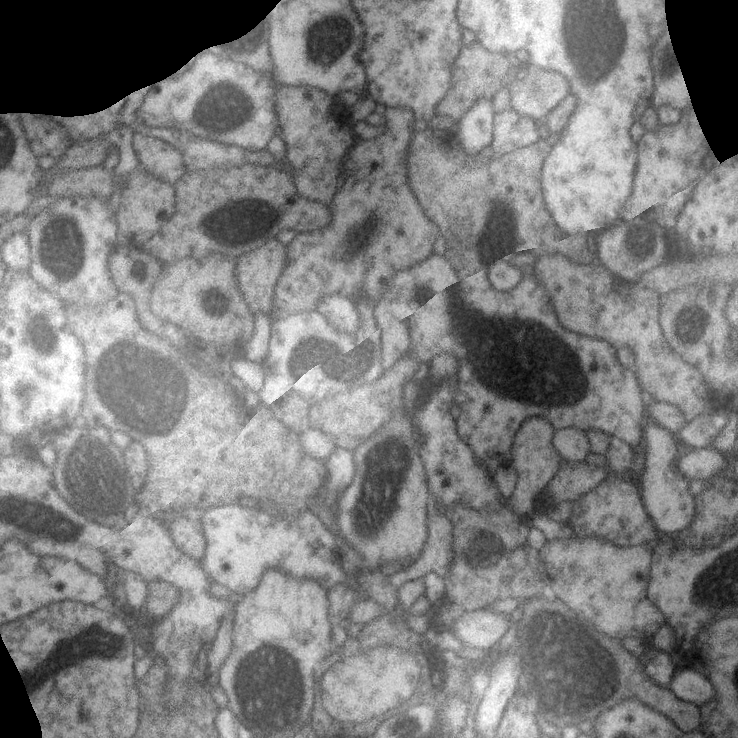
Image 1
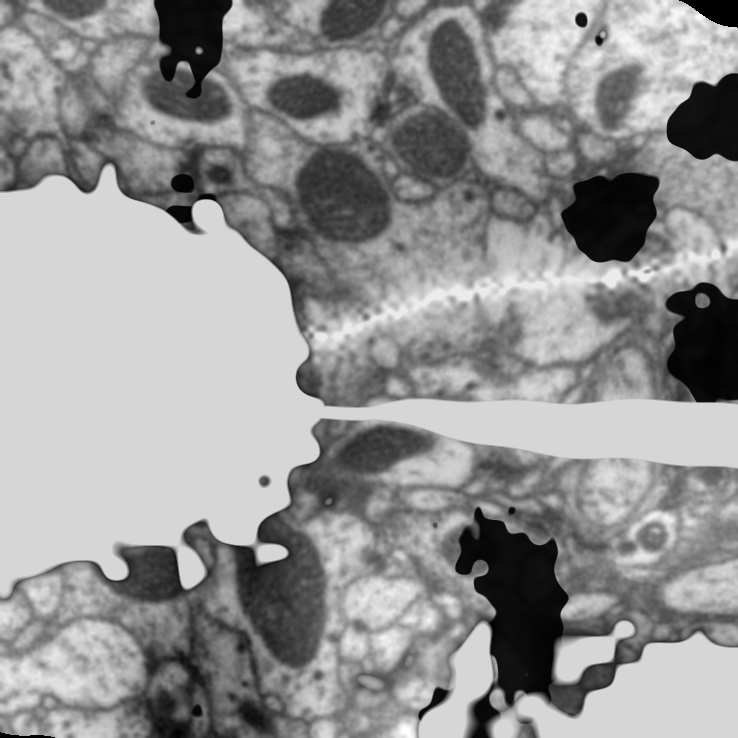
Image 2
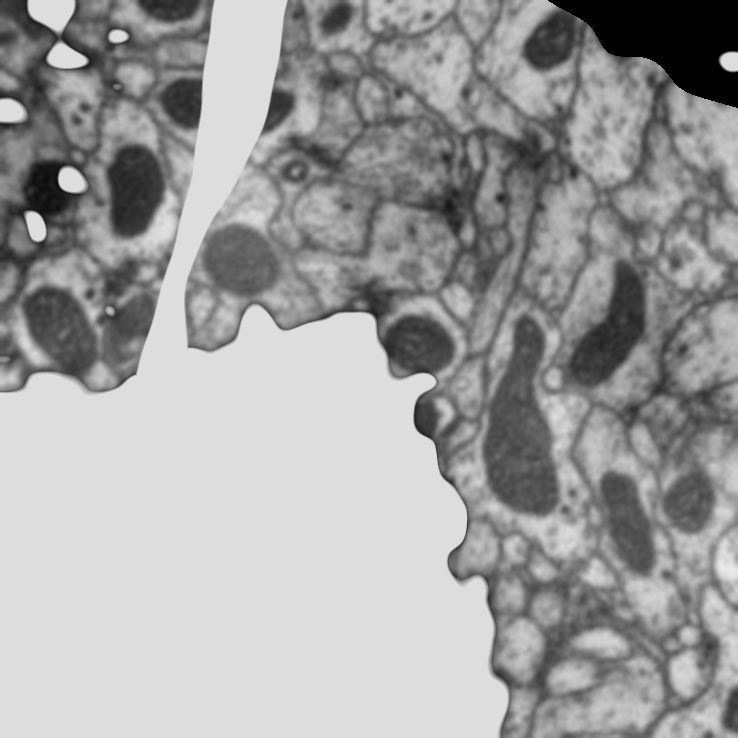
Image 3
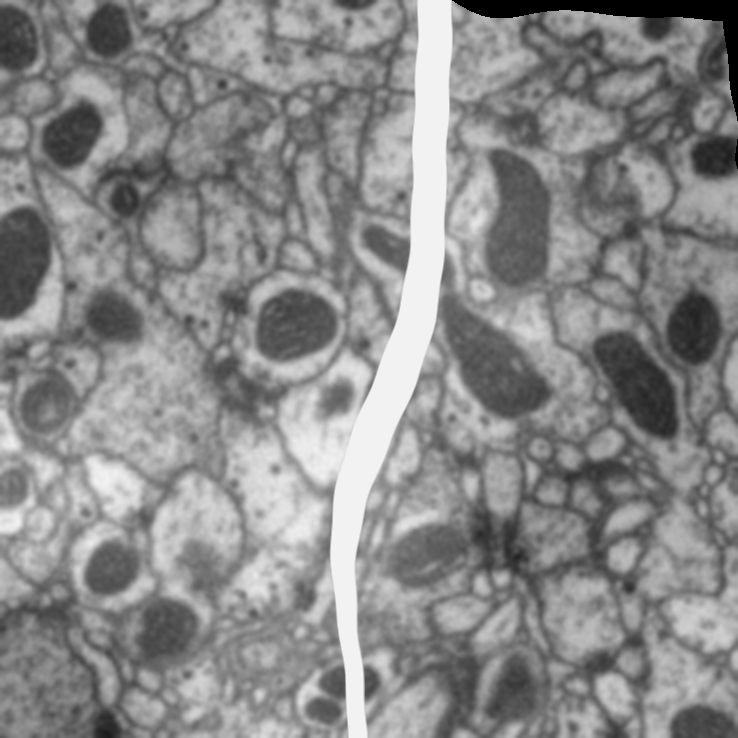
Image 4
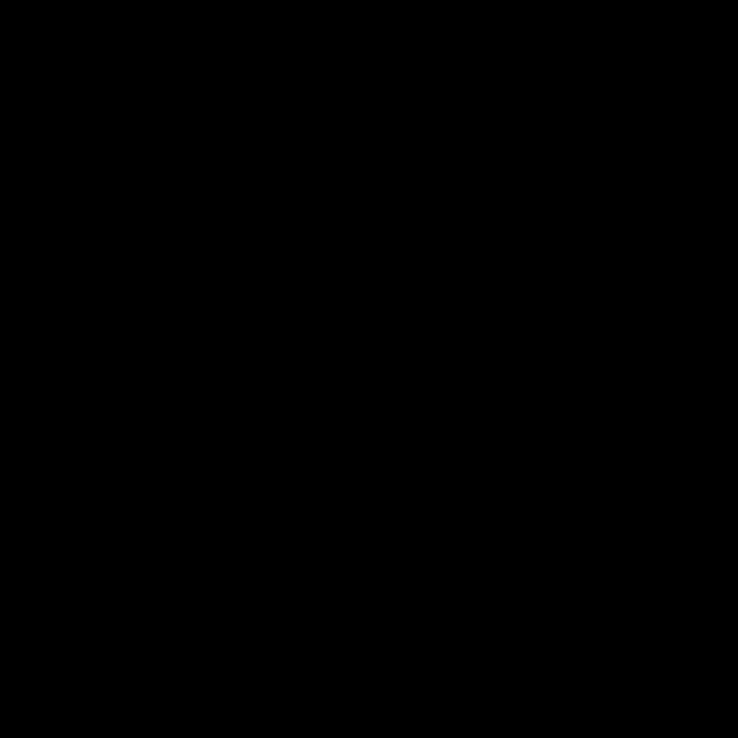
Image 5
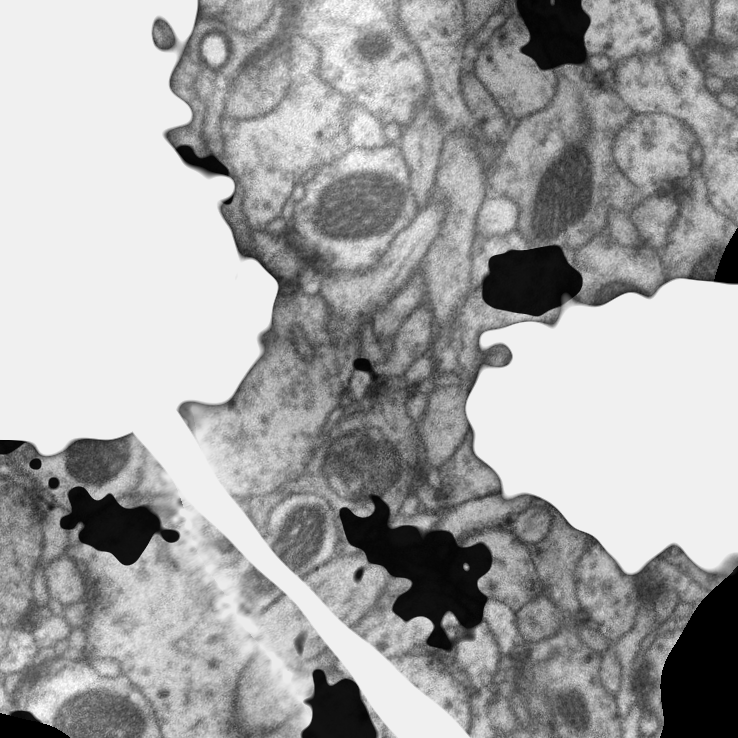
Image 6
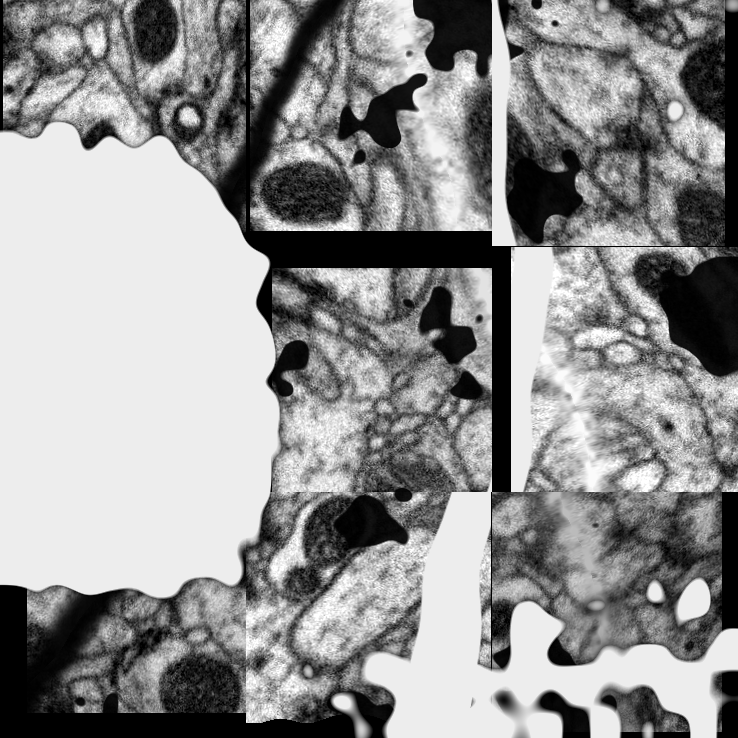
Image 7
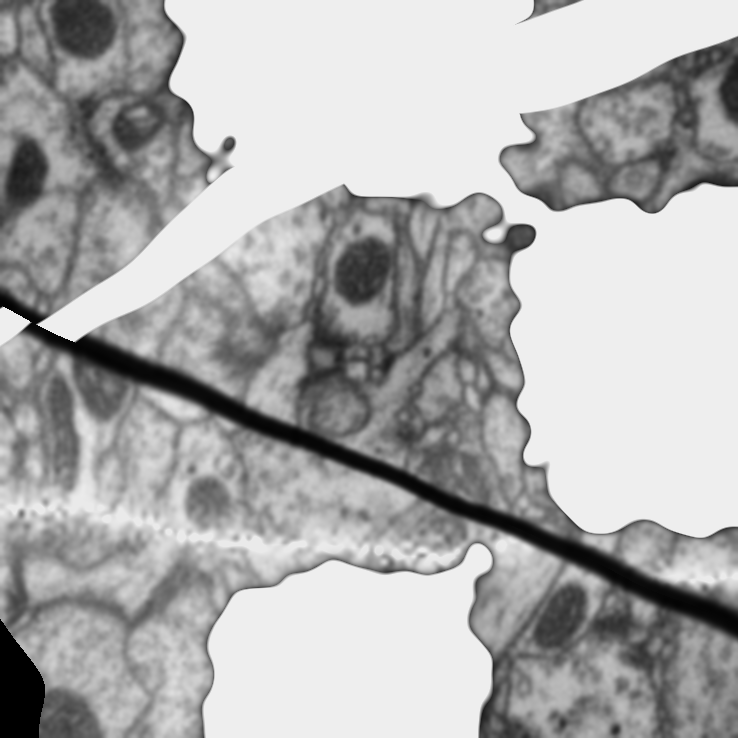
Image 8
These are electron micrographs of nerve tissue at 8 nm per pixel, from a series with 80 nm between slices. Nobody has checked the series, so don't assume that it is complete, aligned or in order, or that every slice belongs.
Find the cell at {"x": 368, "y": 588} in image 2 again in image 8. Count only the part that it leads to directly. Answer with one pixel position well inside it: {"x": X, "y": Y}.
{"x": 505, "y": 431}

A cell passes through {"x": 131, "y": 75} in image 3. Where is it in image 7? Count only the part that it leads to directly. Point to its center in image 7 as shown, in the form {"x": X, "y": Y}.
{"x": 95, "y": 35}

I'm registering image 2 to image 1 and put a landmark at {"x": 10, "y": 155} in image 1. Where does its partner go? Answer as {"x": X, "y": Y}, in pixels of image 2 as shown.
{"x": 83, "y": 12}

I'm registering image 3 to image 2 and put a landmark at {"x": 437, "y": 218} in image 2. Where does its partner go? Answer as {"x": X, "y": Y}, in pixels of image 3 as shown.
{"x": 221, "y": 337}

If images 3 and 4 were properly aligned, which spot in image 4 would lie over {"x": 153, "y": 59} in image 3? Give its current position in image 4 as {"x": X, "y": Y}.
{"x": 22, "y": 115}

